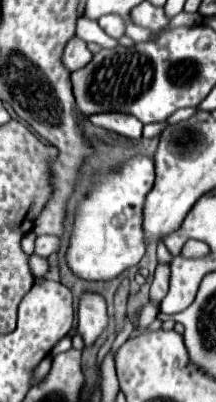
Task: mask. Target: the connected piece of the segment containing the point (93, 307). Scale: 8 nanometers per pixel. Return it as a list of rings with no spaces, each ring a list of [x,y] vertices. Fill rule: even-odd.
[[[91,293],[83,295],[77,319],[79,319],[77,331],[83,337],[85,347],[91,347],[109,325],[105,299],[101,295],[91,295]]]

